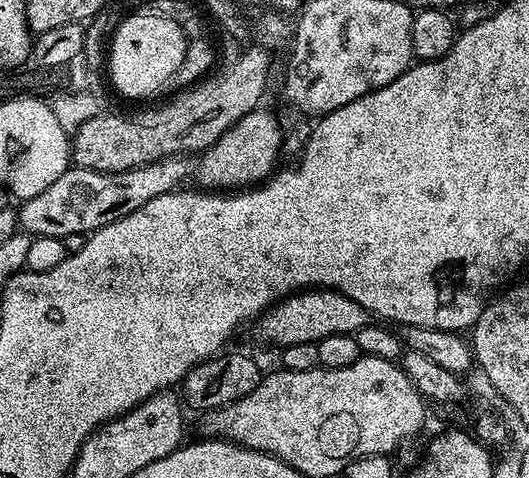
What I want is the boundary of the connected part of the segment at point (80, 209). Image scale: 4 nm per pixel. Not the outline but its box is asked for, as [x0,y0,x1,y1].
[19,155,194,238]

